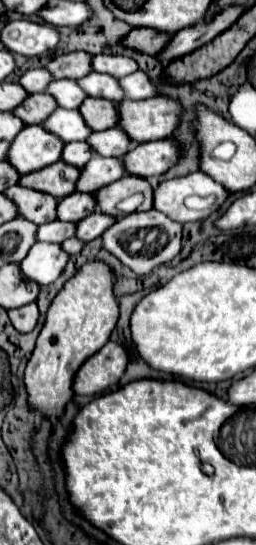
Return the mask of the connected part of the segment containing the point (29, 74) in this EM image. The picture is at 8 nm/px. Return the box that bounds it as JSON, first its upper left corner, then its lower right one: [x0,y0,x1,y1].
[19,68,55,94]

